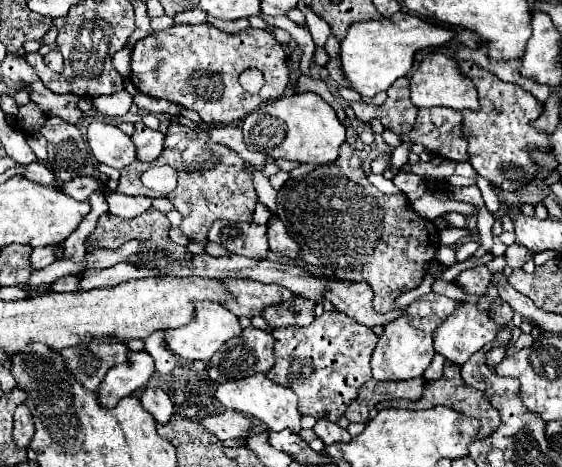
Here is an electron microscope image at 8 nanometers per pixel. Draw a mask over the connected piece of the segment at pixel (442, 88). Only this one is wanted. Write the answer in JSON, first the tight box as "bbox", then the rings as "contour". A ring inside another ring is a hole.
{"bbox":[411,52,479,110],"contour":[[[427,52],[415,74],[411,76],[411,100],[419,108],[431,108],[431,106],[445,106],[453,110],[475,110],[479,108],[477,102],[477,90],[473,82],[463,74],[455,58],[449,58],[441,52]]]}

